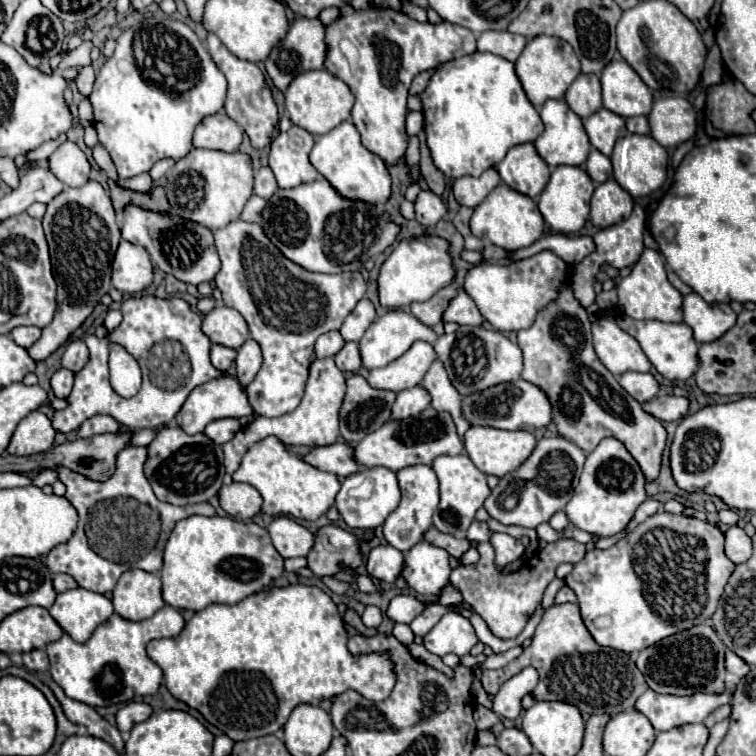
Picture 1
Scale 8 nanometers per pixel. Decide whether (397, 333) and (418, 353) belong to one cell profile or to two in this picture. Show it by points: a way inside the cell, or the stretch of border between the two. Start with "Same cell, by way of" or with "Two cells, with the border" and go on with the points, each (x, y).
Two cells, with the border (366, 373), (369, 373), (372, 369), (385, 367), (390, 361), (398, 359), (416, 341), (422, 340), (433, 344)

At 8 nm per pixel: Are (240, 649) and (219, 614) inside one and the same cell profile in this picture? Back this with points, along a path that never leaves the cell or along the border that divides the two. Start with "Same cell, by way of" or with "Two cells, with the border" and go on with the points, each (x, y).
Same cell, by way of (228, 633)

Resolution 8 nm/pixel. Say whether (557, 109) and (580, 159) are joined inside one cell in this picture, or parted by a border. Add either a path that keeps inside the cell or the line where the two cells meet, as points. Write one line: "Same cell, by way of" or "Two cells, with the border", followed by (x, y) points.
Same cell, by way of (564, 135), (576, 146)

